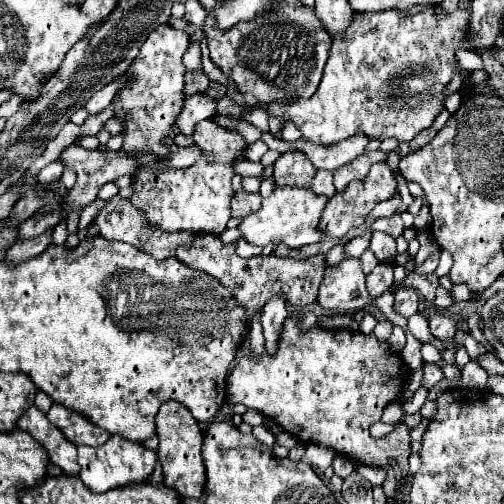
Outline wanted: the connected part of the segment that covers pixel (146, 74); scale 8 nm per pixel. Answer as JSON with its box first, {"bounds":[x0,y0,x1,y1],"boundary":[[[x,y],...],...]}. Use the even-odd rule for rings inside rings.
{"bounds":[114,25,190,161],"boundary":[[[160,25],[144,41],[144,47],[140,49],[136,61],[132,61],[128,71],[134,75],[134,83],[128,89],[122,89],[114,99],[116,117],[122,117],[126,121],[122,147],[126,153],[152,153],[158,155],[160,161],[168,159],[170,151],[162,145],[162,139],[166,139],[172,133],[176,117],[184,107],[182,87],[186,67],[182,65],[182,55],[188,49],[188,45],[190,41],[186,33],[176,31],[170,25]]]}

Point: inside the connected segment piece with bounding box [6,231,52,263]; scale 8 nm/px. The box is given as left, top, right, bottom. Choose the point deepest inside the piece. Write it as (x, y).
(21, 250)

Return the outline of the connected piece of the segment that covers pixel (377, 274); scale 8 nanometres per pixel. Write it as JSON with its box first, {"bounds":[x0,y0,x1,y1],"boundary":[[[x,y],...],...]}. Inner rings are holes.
{"bounds":[366,263,394,297],"boundary":[[[380,263],[380,265],[366,277],[366,287],[368,287],[370,295],[374,295],[374,297],[382,295],[382,293],[394,283],[392,271],[394,271],[394,267],[392,267],[390,263]]]}

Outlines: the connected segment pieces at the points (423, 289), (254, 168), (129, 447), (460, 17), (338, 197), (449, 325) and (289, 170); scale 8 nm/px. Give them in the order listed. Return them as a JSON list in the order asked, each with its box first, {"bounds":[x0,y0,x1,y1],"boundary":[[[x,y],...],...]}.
[{"bounds":[388,273,438,301],"boundary":[[[408,273],[402,283],[394,283],[388,291],[394,293],[400,287],[412,287],[412,289],[420,291],[426,301],[434,301],[434,293],[436,293],[436,287],[438,287],[438,275],[436,273],[428,273],[428,275]]]},{"bounds":[234,158,263,177],"boundary":[[[238,158],[234,164],[234,172],[242,177],[258,177],[263,171],[260,162],[250,162],[245,158]]]},{"bounds":[78,435,156,491],"boundary":[[[112,435],[100,447],[78,447],[78,465],[80,465],[80,479],[82,483],[96,491],[108,491],[116,487],[126,487],[130,483],[142,483],[156,467],[156,453],[146,449],[142,443],[132,443],[120,435]]]},{"bounds":[266,5,474,145],"boundary":[[[430,5],[426,9],[422,9],[420,13],[416,15],[400,15],[400,13],[356,13],[356,17],[352,17],[352,27],[348,27],[348,33],[344,33],[344,41],[340,41],[340,37],[334,37],[332,39],[332,47],[330,47],[330,57],[326,61],[326,67],[324,67],[324,75],[322,75],[322,81],[320,81],[320,87],[318,91],[310,97],[310,99],[304,99],[304,101],[296,101],[296,103],[270,103],[266,107],[268,111],[268,121],[270,121],[270,131],[276,133],[280,131],[280,125],[286,123],[286,121],[292,121],[298,125],[298,129],[302,131],[302,137],[316,143],[316,145],[334,145],[338,141],[344,141],[356,133],[364,133],[368,139],[388,139],[388,137],[394,137],[398,141],[410,141],[412,137],[416,137],[422,129],[428,129],[432,127],[434,119],[444,111],[444,89],[448,87],[448,83],[452,81],[452,77],[456,75],[456,71],[460,73],[460,79],[466,83],[472,79],[472,73],[462,69],[458,65],[458,59],[456,59],[456,51],[458,49],[474,49],[472,45],[466,43],[466,33],[468,33],[468,27],[470,27],[470,9],[456,9],[452,13],[446,13],[440,9],[440,5]]]},{"bounds":[320,163,396,237],"boundary":[[[376,163],[372,165],[372,169],[368,171],[368,175],[360,181],[350,181],[348,187],[342,193],[336,193],[324,213],[322,213],[322,221],[320,221],[320,229],[324,231],[324,235],[332,235],[332,237],[344,237],[350,229],[360,227],[366,221],[366,215],[370,213],[370,209],[374,209],[376,203],[386,201],[388,197],[392,197],[392,193],[396,193],[396,179],[392,169],[388,169],[388,163]]]},{"bounds":[428,315,456,341],"boundary":[[[430,315],[428,327],[430,327],[432,337],[436,337],[440,341],[450,341],[456,331],[456,321],[446,315]]]},{"bounds":[272,151,316,187],"boundary":[[[290,151],[290,153],[284,153],[274,163],[272,179],[276,187],[282,187],[282,185],[308,187],[314,175],[316,175],[316,169],[308,161],[308,157],[304,157],[304,153],[300,151]]]}]

